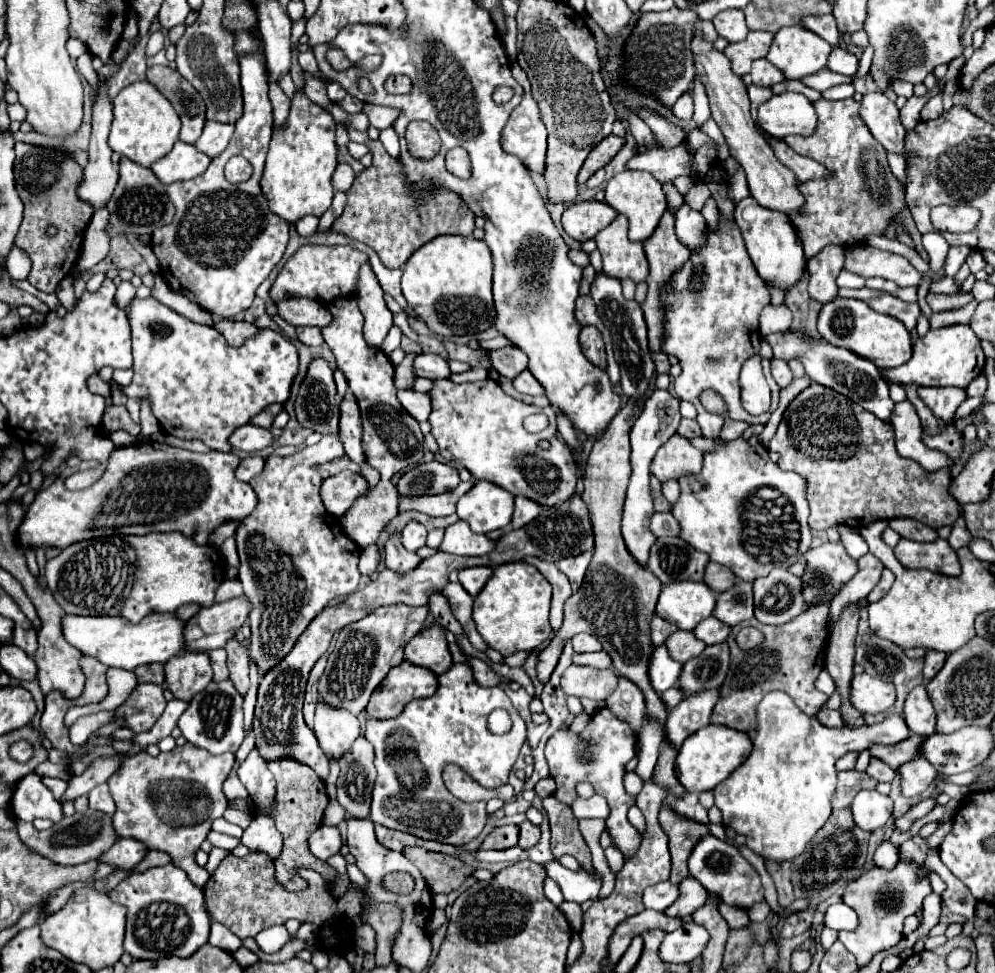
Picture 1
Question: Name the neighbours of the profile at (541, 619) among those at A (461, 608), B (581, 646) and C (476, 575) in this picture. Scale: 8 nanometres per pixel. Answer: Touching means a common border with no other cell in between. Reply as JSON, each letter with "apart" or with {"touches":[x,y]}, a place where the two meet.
{"A":{"touches":[475,625]},"B":"apart","C":{"touches":[485,583]}}

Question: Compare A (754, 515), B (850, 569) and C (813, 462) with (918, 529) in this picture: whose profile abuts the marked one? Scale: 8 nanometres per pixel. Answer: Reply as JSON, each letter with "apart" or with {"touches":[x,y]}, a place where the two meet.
{"A":"apart","B":"apart","C":{"touches":[915,520]}}

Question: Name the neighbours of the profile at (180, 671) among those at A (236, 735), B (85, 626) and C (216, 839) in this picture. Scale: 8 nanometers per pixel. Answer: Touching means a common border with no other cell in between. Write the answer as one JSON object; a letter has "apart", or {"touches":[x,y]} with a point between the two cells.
{"A":{"touches":[200,692]},"B":{"touches":[174,656]},"C":"apart"}

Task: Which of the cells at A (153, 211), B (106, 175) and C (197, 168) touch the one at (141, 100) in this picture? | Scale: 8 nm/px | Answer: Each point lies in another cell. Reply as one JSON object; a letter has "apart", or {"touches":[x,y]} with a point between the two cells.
{"A":{"touches":[135,162]},"B":{"touches":[110,126]},"C":{"touches":[164,154]}}

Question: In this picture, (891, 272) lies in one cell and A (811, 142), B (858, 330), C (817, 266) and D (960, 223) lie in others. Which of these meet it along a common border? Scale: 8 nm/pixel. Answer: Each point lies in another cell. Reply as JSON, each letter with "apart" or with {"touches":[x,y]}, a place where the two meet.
{"A":{"touches":[854,246]},"B":"apart","C":{"touches":[844,258]},"D":"apart"}

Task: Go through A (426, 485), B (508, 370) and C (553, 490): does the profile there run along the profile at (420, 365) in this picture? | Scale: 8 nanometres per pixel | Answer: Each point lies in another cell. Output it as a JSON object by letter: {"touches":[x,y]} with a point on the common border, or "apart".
{"A":"apart","B":"apart","C":{"touches":[441,378]}}

